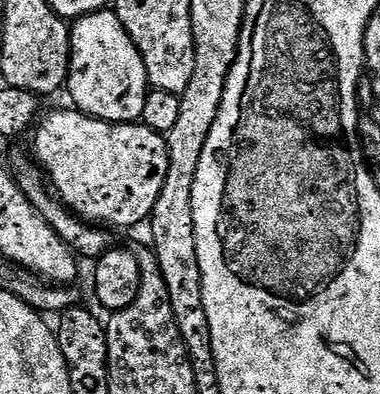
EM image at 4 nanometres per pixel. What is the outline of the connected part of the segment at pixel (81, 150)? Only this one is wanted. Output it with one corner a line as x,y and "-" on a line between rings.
76,108
68,109
69,110
53,110
46,118
44,115
44,117
36,123
35,129
31,134
34,154
32,154
32,157
35,159
37,165
41,167
48,185
51,187
52,193
60,198
61,202
69,207
78,218
82,218
84,222
90,224
100,224
102,227
110,228
109,226
137,226
144,218
146,221
146,219
152,215
153,209
155,208
155,200
159,200
159,192
163,192
163,180
167,180
167,168
169,167
168,141
166,141
160,133
142,124
104,122
98,118
91,118

